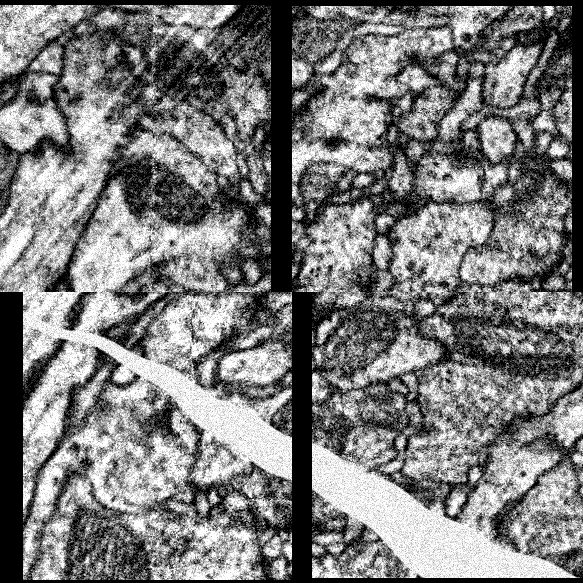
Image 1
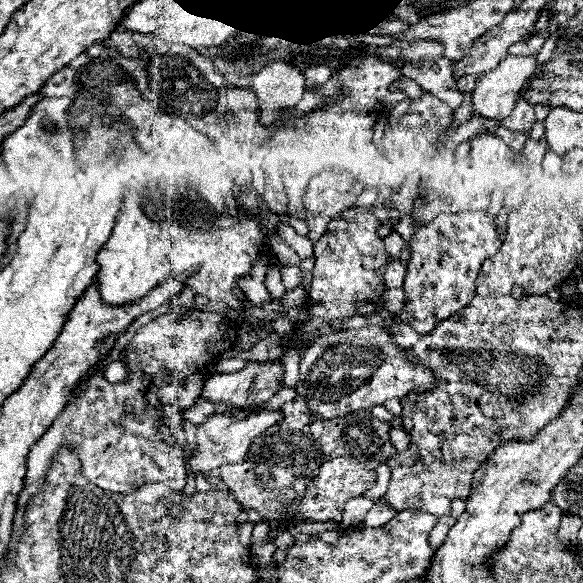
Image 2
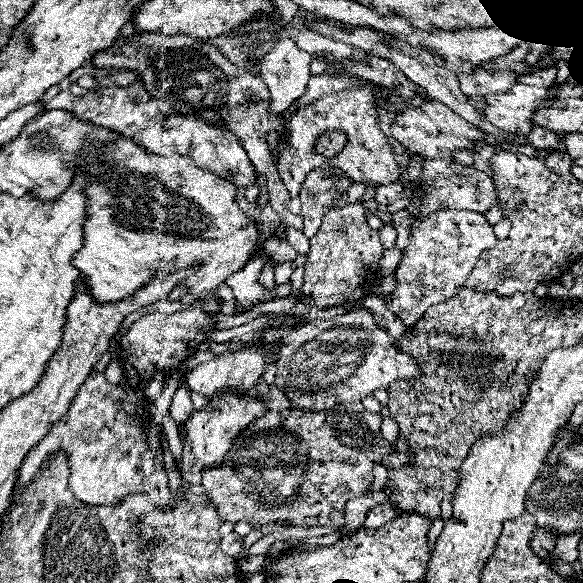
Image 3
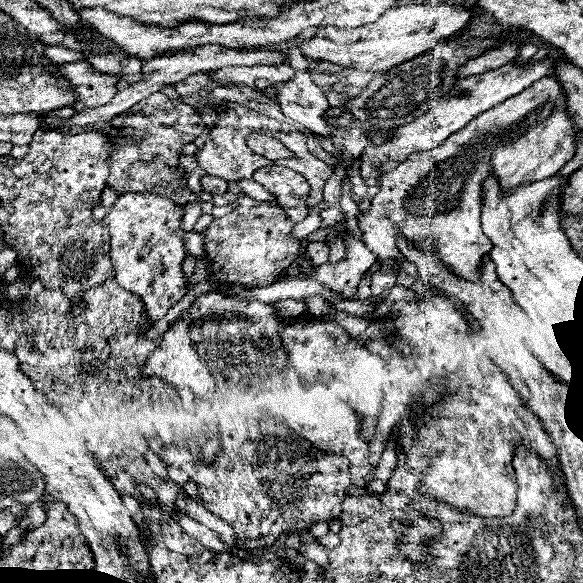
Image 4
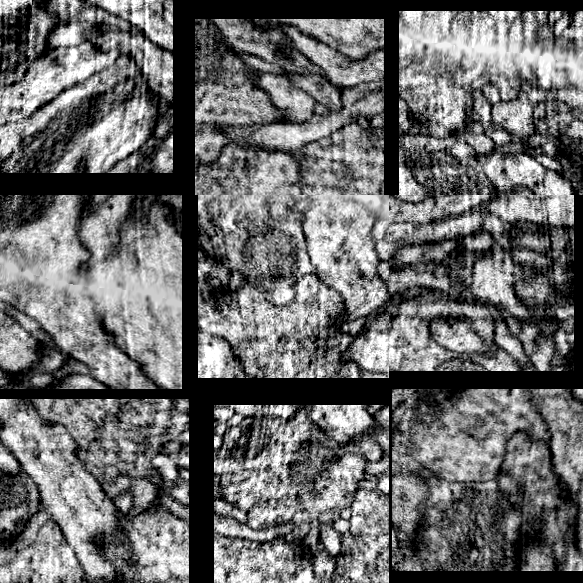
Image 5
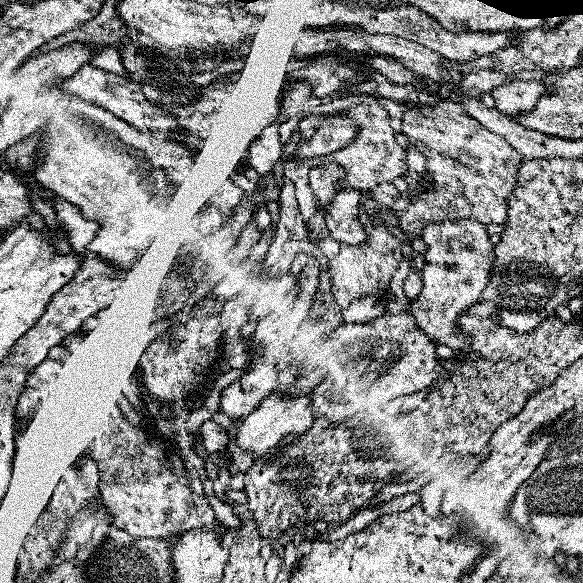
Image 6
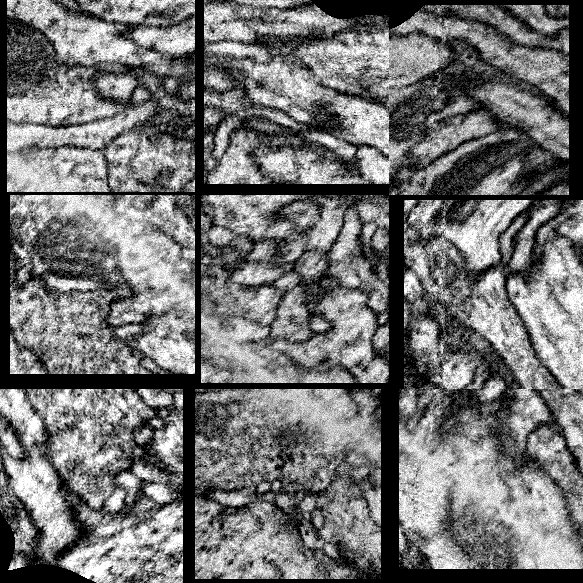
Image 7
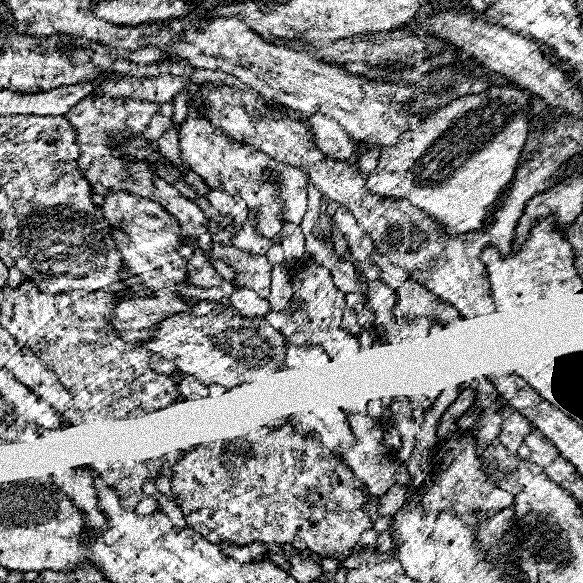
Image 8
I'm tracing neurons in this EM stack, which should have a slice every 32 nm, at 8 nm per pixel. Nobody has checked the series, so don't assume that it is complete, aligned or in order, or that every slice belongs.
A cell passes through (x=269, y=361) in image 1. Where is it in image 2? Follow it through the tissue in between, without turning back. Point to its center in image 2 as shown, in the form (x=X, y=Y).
(x=253, y=387)

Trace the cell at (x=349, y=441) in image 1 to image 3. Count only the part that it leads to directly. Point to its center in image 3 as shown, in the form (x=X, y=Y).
(x=298, y=467)

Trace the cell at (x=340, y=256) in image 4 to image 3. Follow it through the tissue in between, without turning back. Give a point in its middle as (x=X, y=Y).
(x=266, y=277)

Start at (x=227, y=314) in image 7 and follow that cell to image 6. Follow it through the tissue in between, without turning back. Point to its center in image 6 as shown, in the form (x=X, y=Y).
(x=369, y=270)

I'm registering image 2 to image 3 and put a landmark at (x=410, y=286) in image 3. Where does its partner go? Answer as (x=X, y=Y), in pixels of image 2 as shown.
(x=421, y=297)

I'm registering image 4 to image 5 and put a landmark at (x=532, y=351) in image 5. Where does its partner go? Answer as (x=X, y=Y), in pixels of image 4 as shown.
(x=343, y=162)

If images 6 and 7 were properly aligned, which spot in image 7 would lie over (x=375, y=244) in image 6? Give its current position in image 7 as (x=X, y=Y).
(x=228, y=280)

